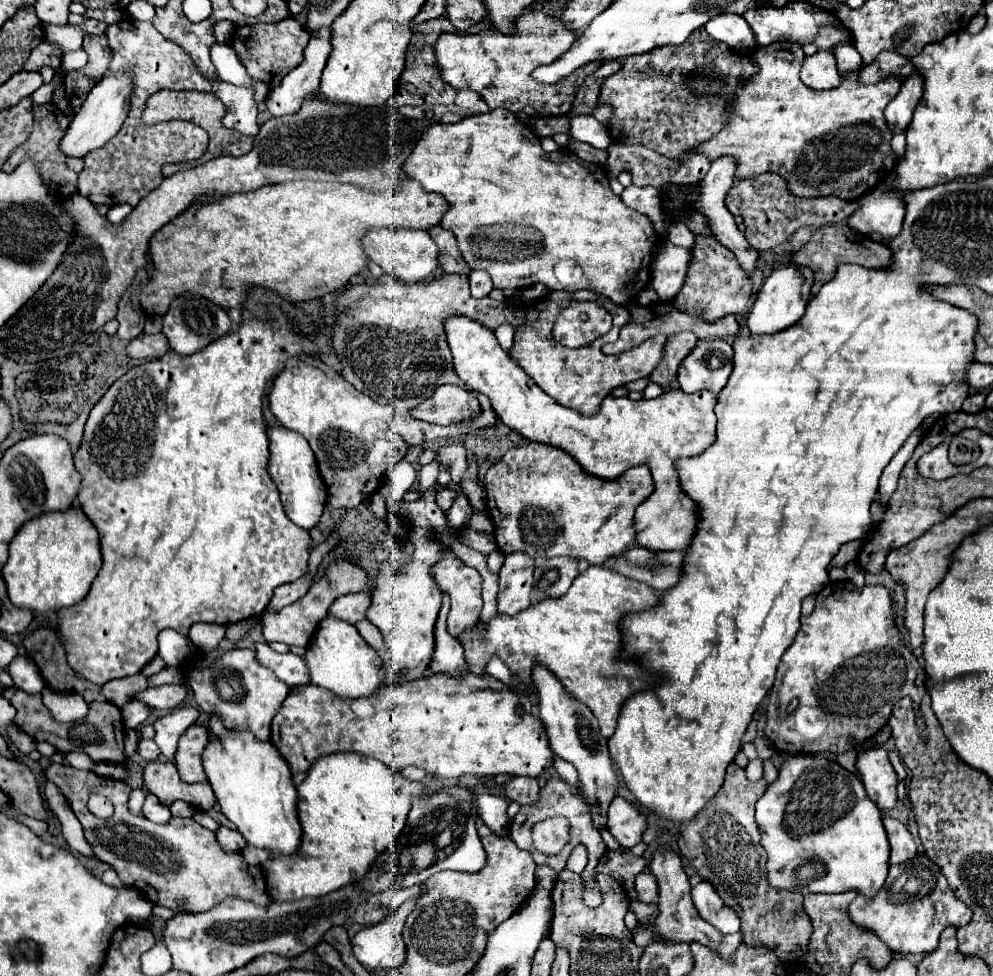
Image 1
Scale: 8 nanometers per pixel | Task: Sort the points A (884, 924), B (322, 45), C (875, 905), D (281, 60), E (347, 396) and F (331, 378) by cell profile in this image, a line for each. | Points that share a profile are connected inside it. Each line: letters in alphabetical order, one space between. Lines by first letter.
A C
B
D
E F

